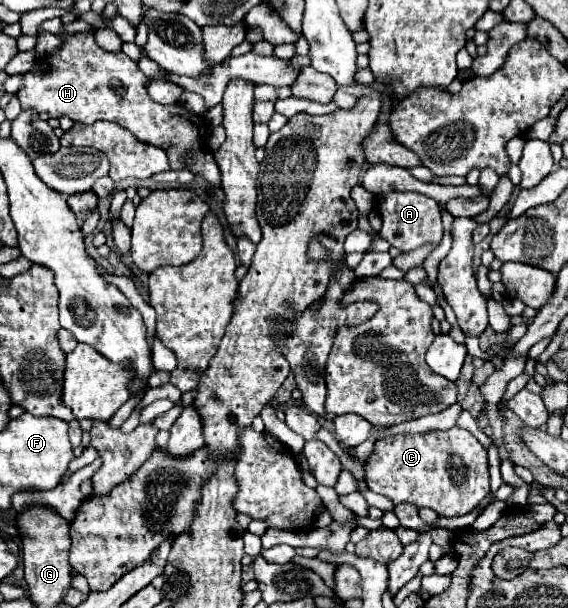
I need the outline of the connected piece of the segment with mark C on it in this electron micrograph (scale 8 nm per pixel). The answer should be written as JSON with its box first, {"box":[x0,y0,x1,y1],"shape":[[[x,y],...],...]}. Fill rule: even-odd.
{"box":[366,428,490,516],"shape":[[[466,428],[424,434],[390,434],[374,444],[366,460],[366,486],[394,504],[432,508],[438,516],[462,516],[476,508],[490,492],[488,458],[482,444]]]}

